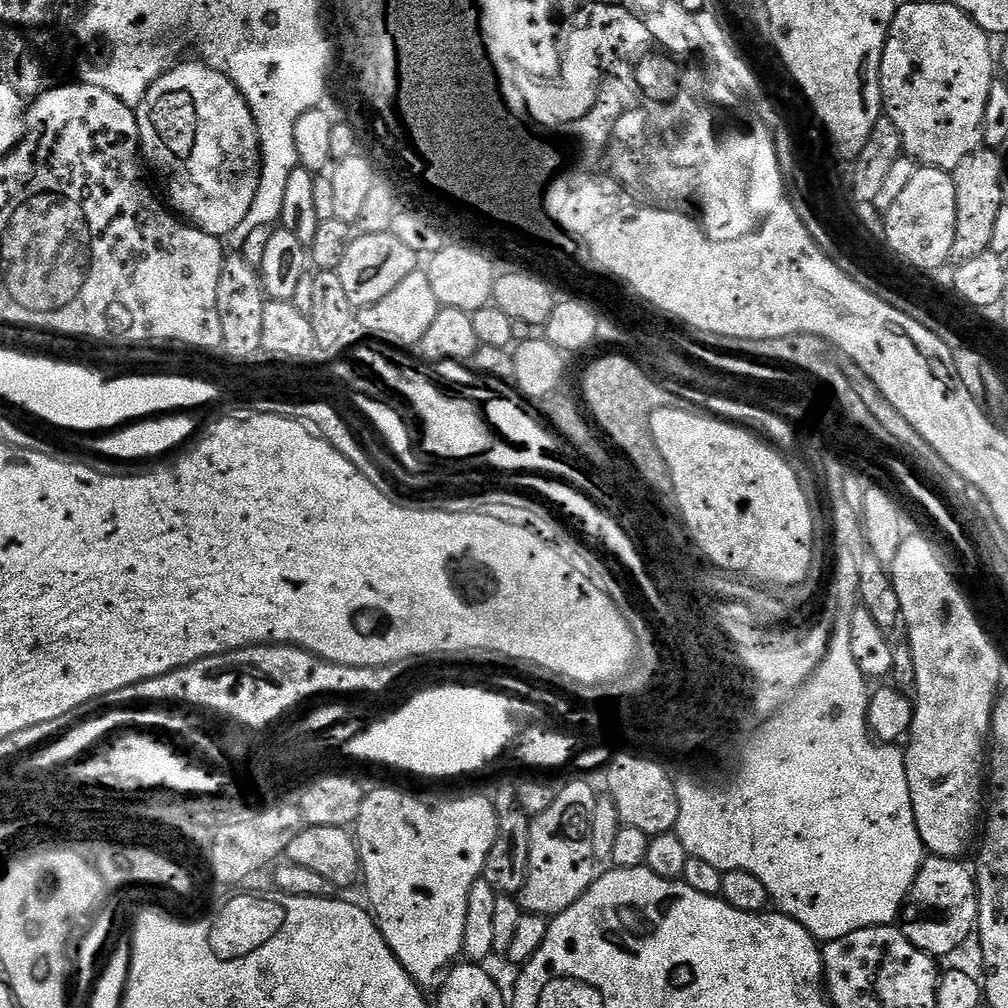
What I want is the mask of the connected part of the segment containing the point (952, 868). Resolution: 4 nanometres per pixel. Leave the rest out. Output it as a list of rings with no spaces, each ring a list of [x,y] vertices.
[[[929,855],[923,866],[918,870],[916,881],[902,909],[902,931],[906,939],[914,942],[918,950],[929,952],[937,958],[946,958],[956,946],[965,941],[971,931],[976,930],[978,918],[978,898],[976,897],[976,878],[971,867],[964,865],[965,861],[951,856]]]

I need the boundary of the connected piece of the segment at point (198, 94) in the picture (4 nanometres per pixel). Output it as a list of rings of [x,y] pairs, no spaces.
[[[192,58],[189,64],[184,63],[177,63],[176,67],[159,76],[150,90],[146,90],[142,102],[135,105],[140,150],[147,167],[152,167],[164,179],[164,184],[168,187],[167,203],[187,223],[201,228],[211,236],[226,238],[230,230],[234,230],[234,226],[238,226],[238,222],[246,218],[246,210],[250,210],[250,202],[254,202],[254,194],[258,190],[258,130],[246,98],[229,76],[196,58]]]

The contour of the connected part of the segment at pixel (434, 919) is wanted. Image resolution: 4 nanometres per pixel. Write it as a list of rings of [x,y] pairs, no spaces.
[[[376,788],[365,795],[354,835],[360,855],[362,884],[364,880],[364,888],[368,891],[367,907],[394,958],[398,958],[414,983],[428,990],[457,963],[462,953],[466,898],[470,896],[470,886],[483,877],[486,854],[490,854],[490,846],[494,846],[494,838],[498,838],[498,818],[492,801],[487,795],[460,796],[457,800],[428,805],[396,788]]]

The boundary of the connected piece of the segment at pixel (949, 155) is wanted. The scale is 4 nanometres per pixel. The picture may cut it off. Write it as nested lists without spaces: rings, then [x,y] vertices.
[[[946,2],[940,4],[904,4],[901,3],[896,10],[892,25],[888,27],[888,37],[884,43],[884,53],[880,59],[880,99],[882,101],[883,115],[896,128],[900,135],[900,147],[913,160],[929,168],[942,168],[951,170],[966,158],[974,149],[981,147],[980,127],[982,118],[986,114],[986,98],[990,98],[990,86],[994,79],[994,48],[989,33],[983,32],[976,23],[969,18],[958,6],[950,6]]]

